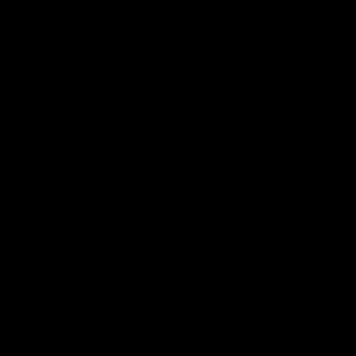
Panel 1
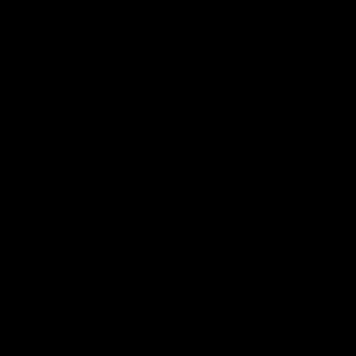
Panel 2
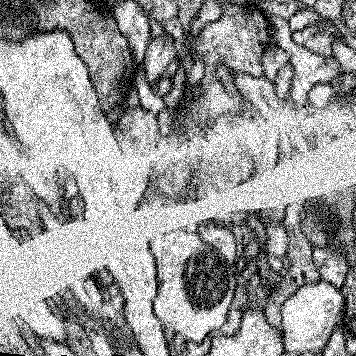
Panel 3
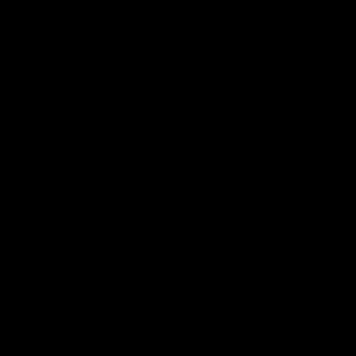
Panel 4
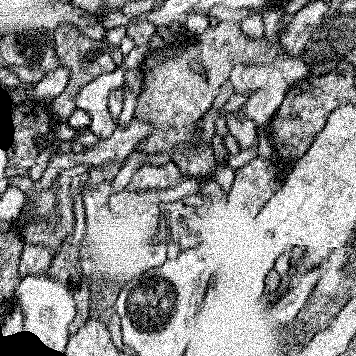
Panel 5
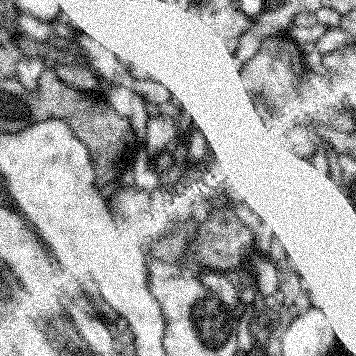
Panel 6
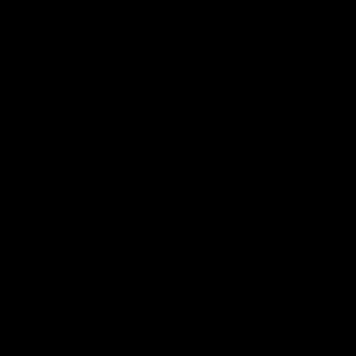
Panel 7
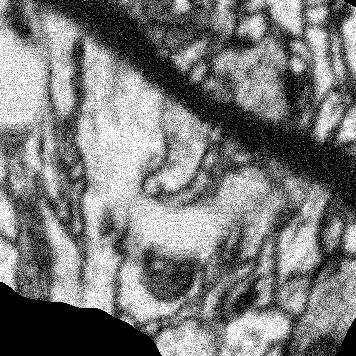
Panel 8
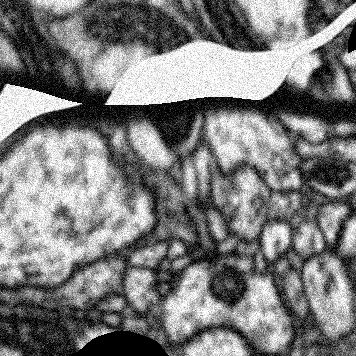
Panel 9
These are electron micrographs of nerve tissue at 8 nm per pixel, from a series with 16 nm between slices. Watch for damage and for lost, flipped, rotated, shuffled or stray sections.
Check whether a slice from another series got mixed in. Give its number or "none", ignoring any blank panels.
9

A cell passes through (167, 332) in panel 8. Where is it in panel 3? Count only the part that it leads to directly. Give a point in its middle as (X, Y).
(259, 346)

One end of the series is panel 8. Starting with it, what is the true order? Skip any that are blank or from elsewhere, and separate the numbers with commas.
8, 5, 3, 6

